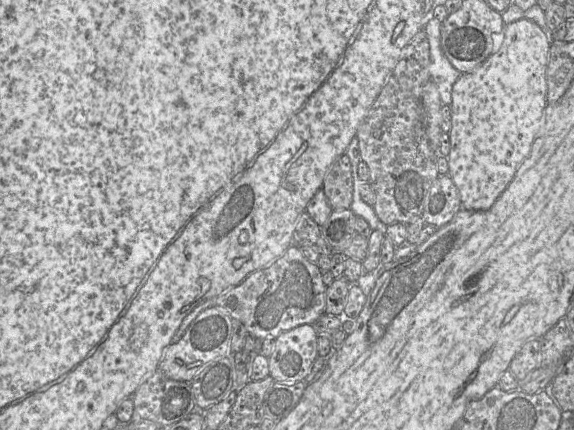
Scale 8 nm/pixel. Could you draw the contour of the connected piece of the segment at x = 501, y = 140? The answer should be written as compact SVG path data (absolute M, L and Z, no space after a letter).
M523 18L512 23L505 24L504 34L505 37L499 50L475 69L462 73L452 88L452 102L450 104L451 129L449 132L450 152L448 155L448 175L451 177L458 189L462 209L484 211L493 206L499 196L505 191L507 186L515 177L518 167L529 156L532 144L541 130L545 108L548 104L546 70L549 60L550 46L552 44L549 33L544 32L533 21Z

